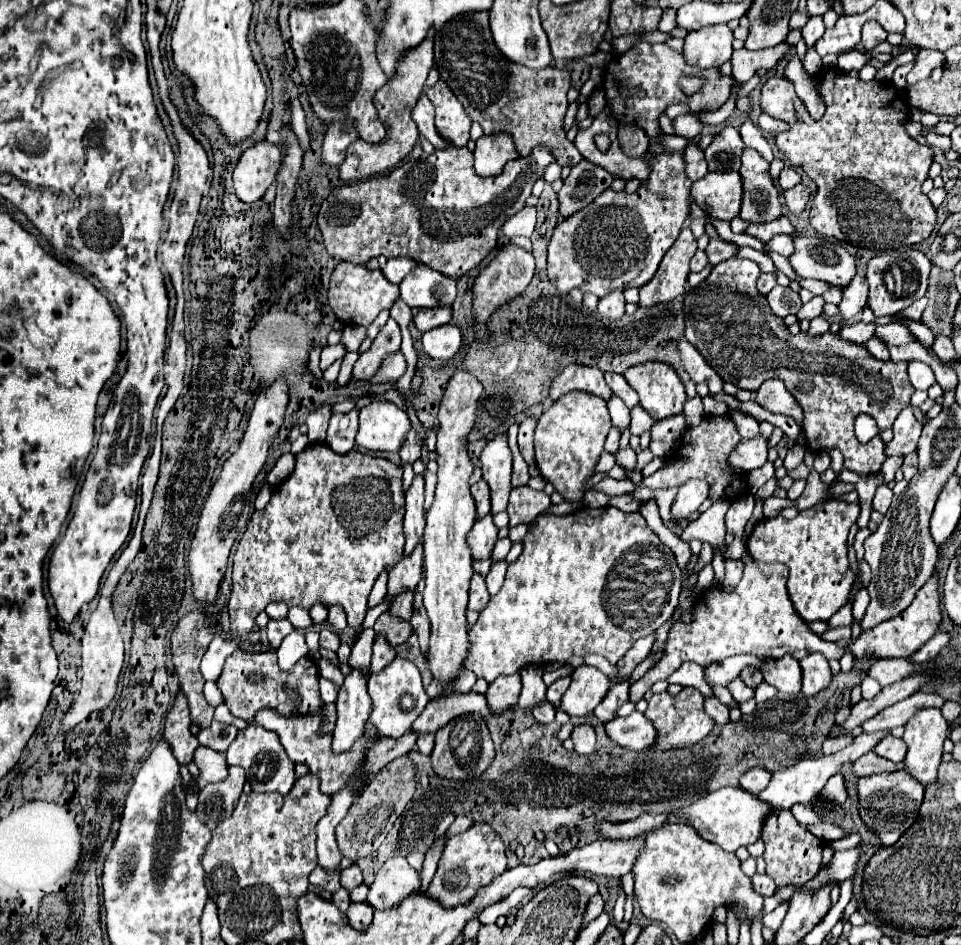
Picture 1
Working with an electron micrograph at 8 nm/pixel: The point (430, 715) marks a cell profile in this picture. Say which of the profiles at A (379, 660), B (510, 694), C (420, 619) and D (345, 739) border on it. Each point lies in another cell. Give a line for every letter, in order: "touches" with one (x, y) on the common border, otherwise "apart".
A: apart
B: touches (488, 704)
C: apart
D: apart

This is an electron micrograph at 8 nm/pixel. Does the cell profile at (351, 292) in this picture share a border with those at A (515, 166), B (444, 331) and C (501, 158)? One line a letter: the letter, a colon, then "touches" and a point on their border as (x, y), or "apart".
A: touches (351, 261)
B: apart
C: apart

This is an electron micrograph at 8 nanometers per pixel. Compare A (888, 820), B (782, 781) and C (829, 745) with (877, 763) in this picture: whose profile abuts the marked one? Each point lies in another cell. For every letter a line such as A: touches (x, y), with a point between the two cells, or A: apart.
A: touches (881, 772)
B: touches (861, 755)
C: apart

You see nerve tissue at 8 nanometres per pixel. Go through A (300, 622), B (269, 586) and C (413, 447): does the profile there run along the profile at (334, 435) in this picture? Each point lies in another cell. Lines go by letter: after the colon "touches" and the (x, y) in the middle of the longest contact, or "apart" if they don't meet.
A: apart
B: touches (336, 451)
C: apart

